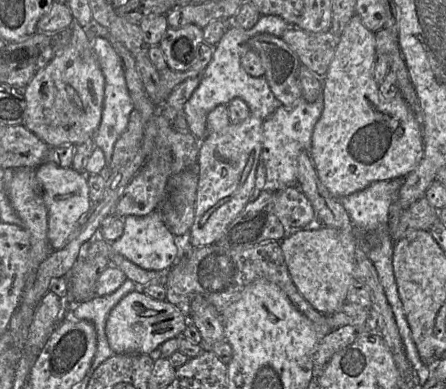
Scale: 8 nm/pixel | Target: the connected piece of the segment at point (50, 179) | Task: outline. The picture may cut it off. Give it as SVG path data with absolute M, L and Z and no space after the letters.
M45 162L36 168L36 177L43 189L43 198L48 211L48 239L53 250L62 249L75 232L80 219L91 209L86 174L72 167L62 168Z

